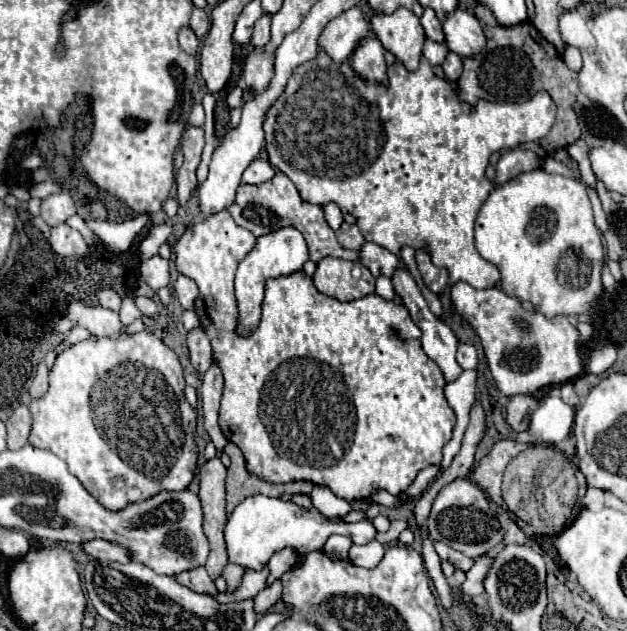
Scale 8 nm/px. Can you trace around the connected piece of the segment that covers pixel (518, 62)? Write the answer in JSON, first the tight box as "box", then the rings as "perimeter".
{"box":[456,24,580,158],"perimeter":[[[518,24],[512,28],[504,26],[484,26],[484,36],[488,40],[486,48],[476,58],[464,60],[464,72],[456,82],[456,94],[462,102],[476,104],[480,98],[492,102],[520,102],[538,90],[546,90],[558,106],[558,118],[554,128],[538,142],[526,144],[538,158],[552,156],[558,148],[568,148],[580,138],[580,126],[574,112],[574,102],[578,94],[578,74],[572,72],[556,48],[530,24]]]}

